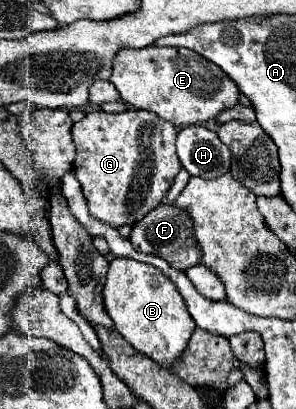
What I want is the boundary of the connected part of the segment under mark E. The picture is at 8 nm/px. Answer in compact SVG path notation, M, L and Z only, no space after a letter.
M123 48L115 56L109 80L119 90L123 102L139 110L155 112L159 118L175 122L177 126L191 126L215 120L215 114L219 110L235 106L239 98L237 86L219 66L207 62L203 56L187 48Z

